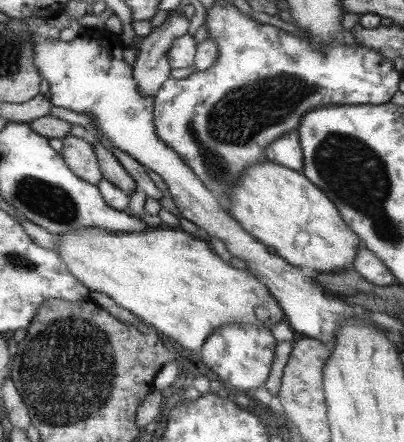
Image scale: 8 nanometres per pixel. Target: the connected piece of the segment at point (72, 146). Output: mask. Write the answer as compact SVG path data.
M70 134L64 136L61 142L60 153L70 167L70 171L92 185L101 182L101 169L97 166L97 160L95 160L95 154L93 154L89 142L83 142L83 138Z

